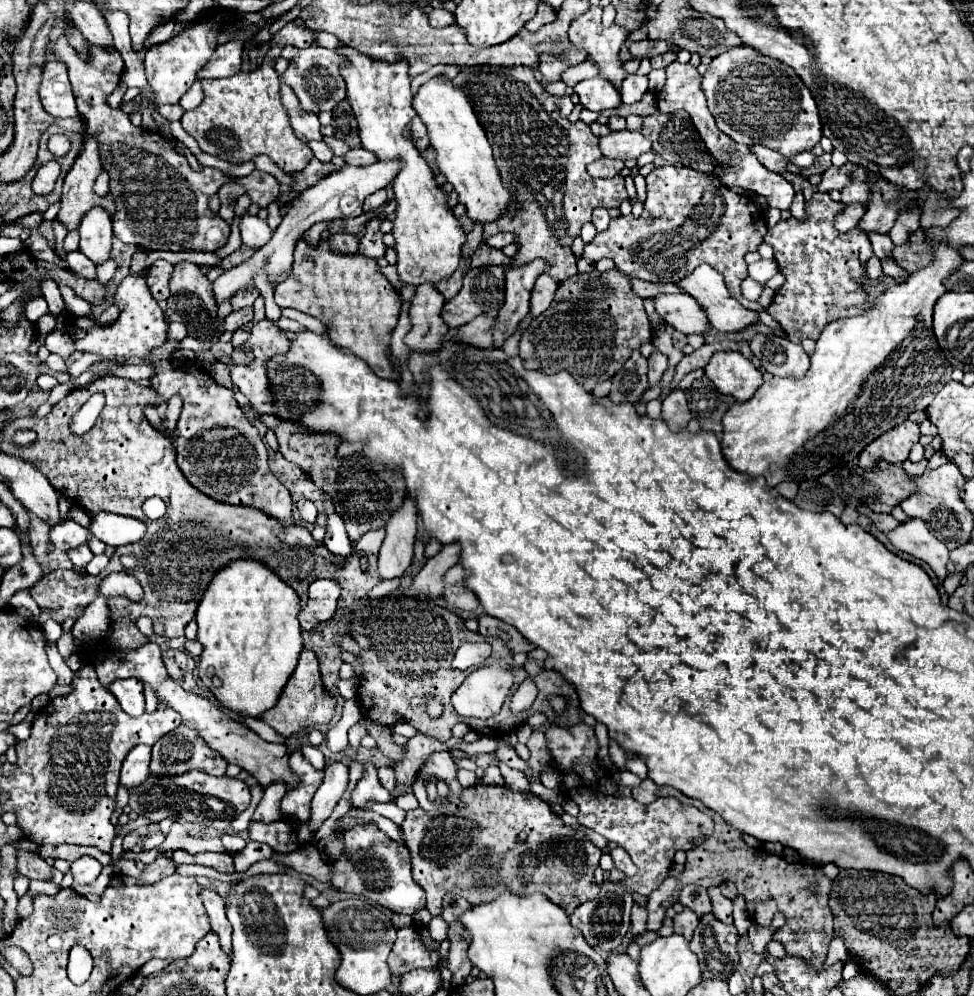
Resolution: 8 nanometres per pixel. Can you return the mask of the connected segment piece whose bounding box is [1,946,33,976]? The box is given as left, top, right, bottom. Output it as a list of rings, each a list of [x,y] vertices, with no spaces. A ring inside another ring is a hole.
[[[6,946],[1,949],[4,958],[23,976],[29,976],[33,971],[28,955],[15,946]]]

